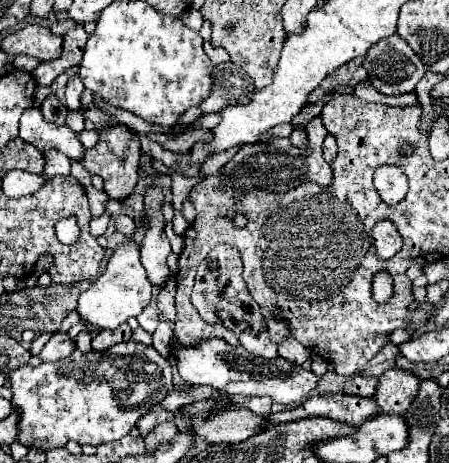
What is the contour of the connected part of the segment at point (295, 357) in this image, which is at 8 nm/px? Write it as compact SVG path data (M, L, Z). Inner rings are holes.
M286 340L286 342L282 342L282 344L278 346L278 350L280 350L280 356L282 356L284 360L288 360L288 362L292 362L292 364L298 364L298 366L302 366L302 362L310 358L310 350L308 350L306 346L302 346L300 342L296 342L296 340Z

